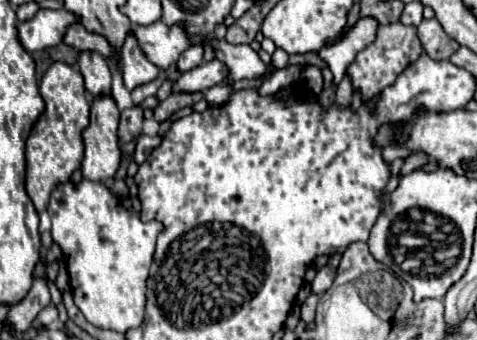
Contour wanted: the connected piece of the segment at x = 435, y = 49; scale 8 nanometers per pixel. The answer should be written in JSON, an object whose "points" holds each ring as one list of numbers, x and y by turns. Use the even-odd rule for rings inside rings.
{"points":[[436,18,422,20,422,24,418,26,418,38,424,46,424,52,432,60,448,60,460,46,456,40,446,36,446,32,442,30,442,26]]}

